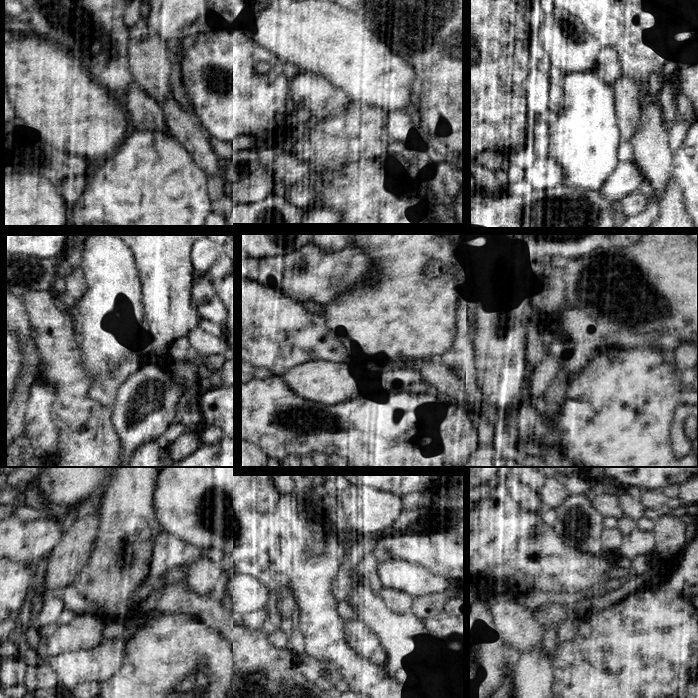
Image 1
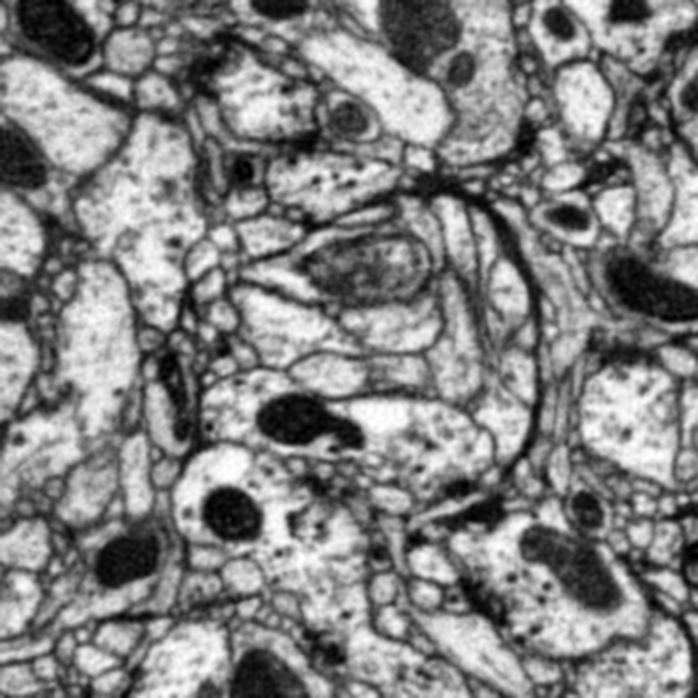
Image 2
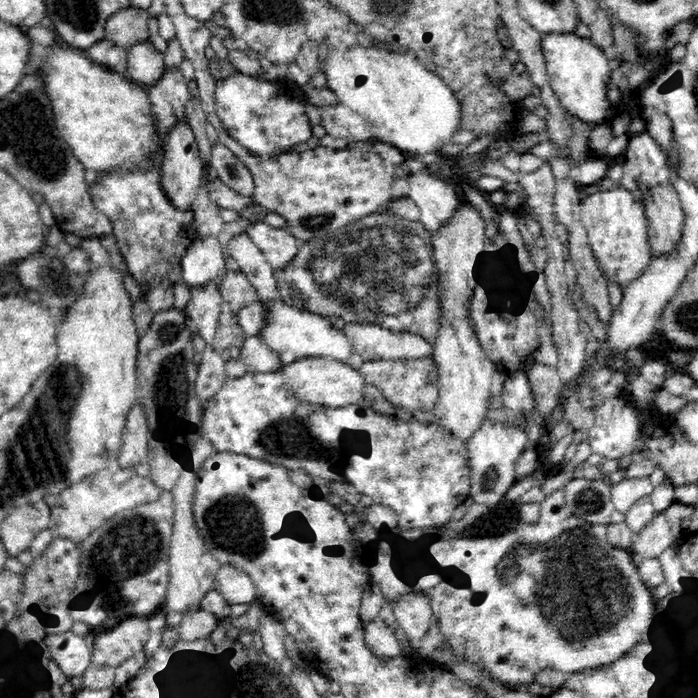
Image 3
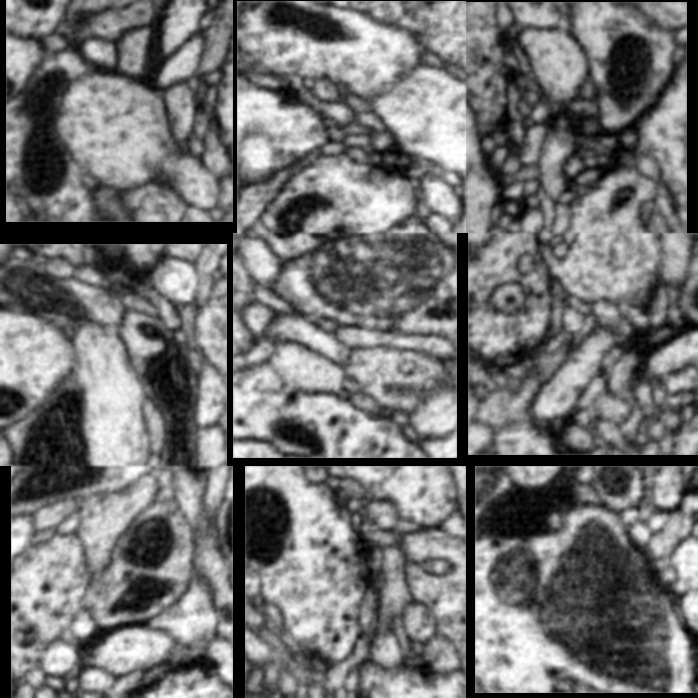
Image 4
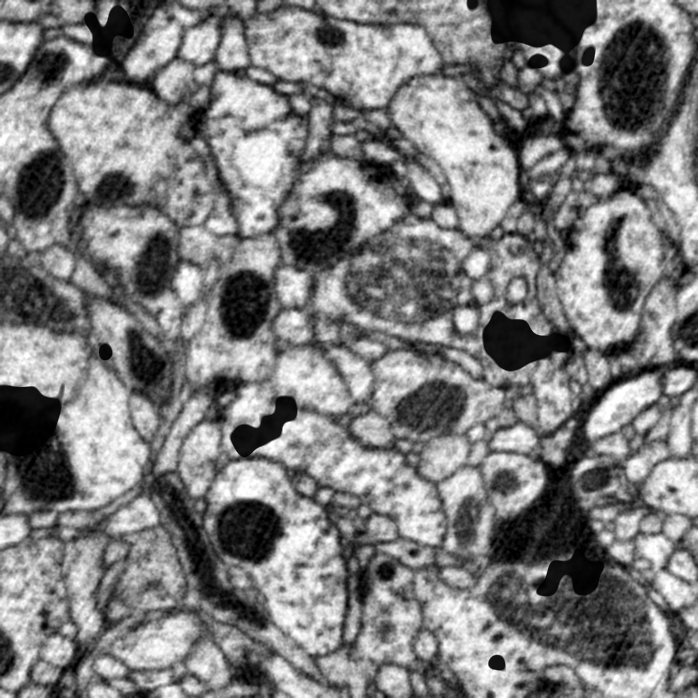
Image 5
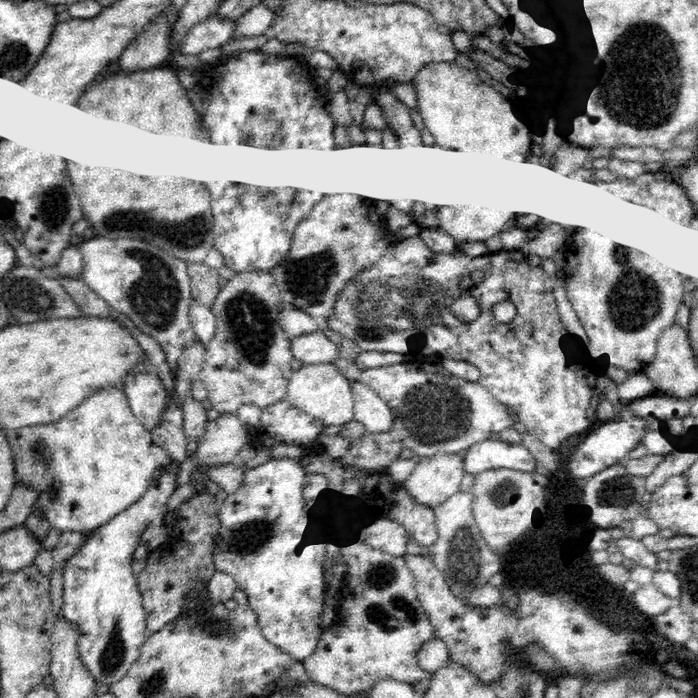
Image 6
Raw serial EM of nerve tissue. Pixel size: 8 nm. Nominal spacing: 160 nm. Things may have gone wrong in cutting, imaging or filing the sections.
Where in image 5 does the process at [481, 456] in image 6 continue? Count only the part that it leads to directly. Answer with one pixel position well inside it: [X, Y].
[521, 438]

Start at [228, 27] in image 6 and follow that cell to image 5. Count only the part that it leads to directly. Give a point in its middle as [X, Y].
[170, 84]

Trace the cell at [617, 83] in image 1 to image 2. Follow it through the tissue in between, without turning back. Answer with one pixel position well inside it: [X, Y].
[630, 89]

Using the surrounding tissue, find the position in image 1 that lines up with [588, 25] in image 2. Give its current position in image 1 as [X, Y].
[593, 19]

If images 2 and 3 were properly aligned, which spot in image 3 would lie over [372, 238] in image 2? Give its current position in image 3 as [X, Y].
[365, 236]

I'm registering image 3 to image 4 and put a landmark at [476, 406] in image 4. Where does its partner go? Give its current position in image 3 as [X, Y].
[486, 427]

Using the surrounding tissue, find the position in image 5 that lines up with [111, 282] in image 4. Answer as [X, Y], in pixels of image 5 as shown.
[112, 284]

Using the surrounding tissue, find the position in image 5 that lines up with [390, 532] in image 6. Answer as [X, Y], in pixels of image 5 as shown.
[390, 530]

